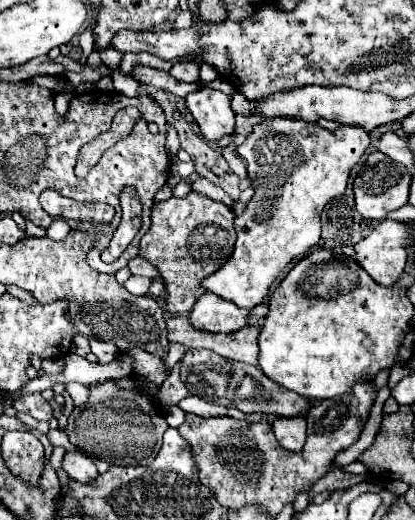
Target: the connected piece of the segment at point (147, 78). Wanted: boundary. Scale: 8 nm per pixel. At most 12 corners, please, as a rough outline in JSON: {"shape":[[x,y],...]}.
{"shape":[[133,67],[131,77],[143,85],[161,87],[185,97],[199,87],[181,83],[167,71]]}

